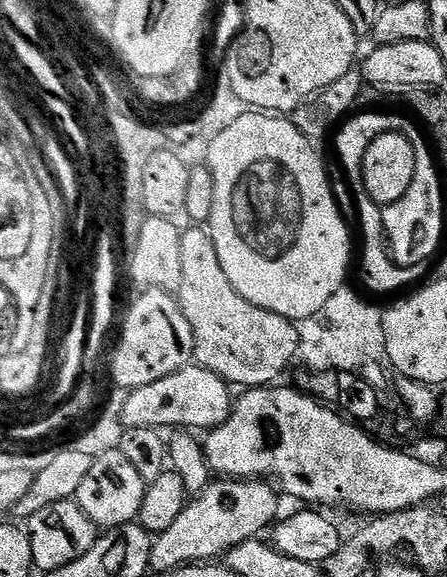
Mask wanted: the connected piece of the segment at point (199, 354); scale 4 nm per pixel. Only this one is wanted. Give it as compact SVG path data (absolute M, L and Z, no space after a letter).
M190 225L187 228L180 237L180 285L176 298L184 317L188 317L188 325L192 325L194 363L216 373L227 384L239 383L242 389L277 384L286 366L295 362L299 354L295 320L280 317L280 313L272 313L268 309L260 309L252 305L252 301L244 301L244 297L232 289L232 281L228 281L224 268L220 266L220 257L216 257L216 245L209 230L202 225Z

